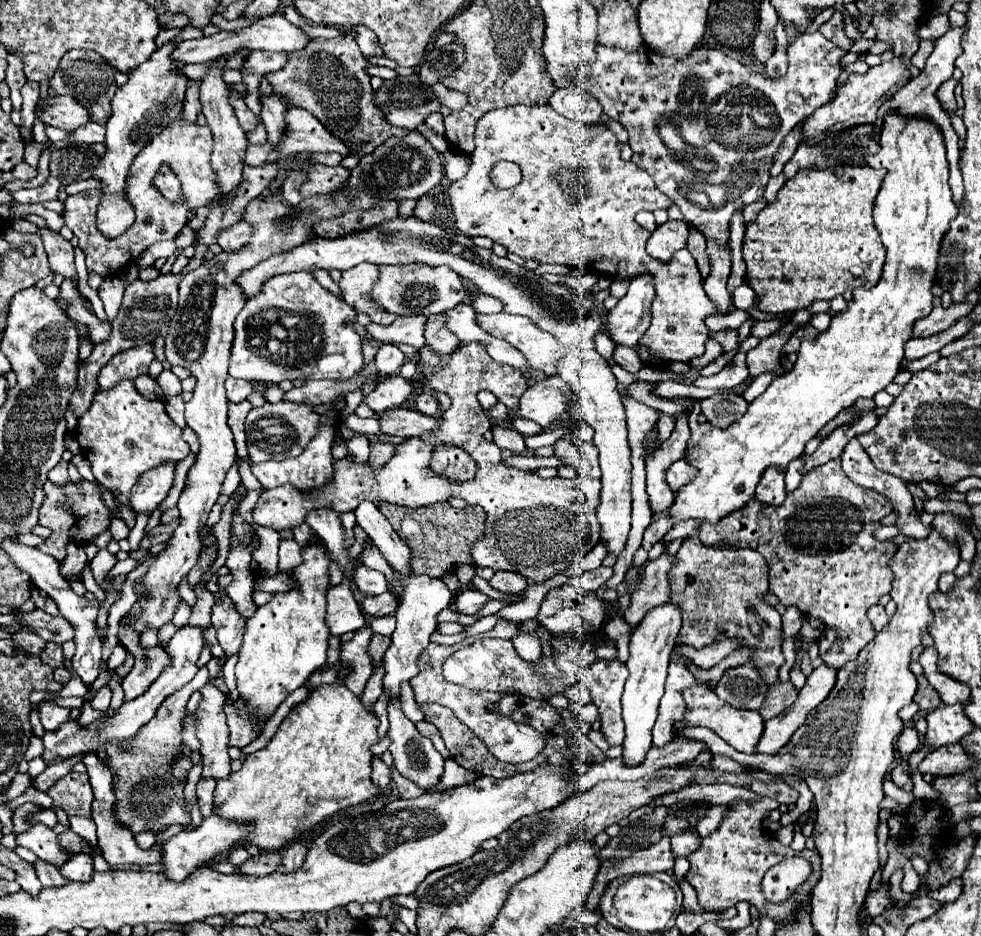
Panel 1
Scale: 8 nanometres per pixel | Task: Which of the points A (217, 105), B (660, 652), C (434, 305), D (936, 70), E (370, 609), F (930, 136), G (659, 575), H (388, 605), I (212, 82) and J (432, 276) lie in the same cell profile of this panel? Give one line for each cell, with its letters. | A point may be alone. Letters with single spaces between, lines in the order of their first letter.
A I
B
C J
D
E H
F
G

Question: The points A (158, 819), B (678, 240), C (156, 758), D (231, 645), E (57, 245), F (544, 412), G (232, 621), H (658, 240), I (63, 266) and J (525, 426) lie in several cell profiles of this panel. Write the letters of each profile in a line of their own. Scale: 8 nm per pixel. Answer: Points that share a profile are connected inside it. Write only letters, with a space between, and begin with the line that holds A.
A C
B H
D G
E I
F
J

